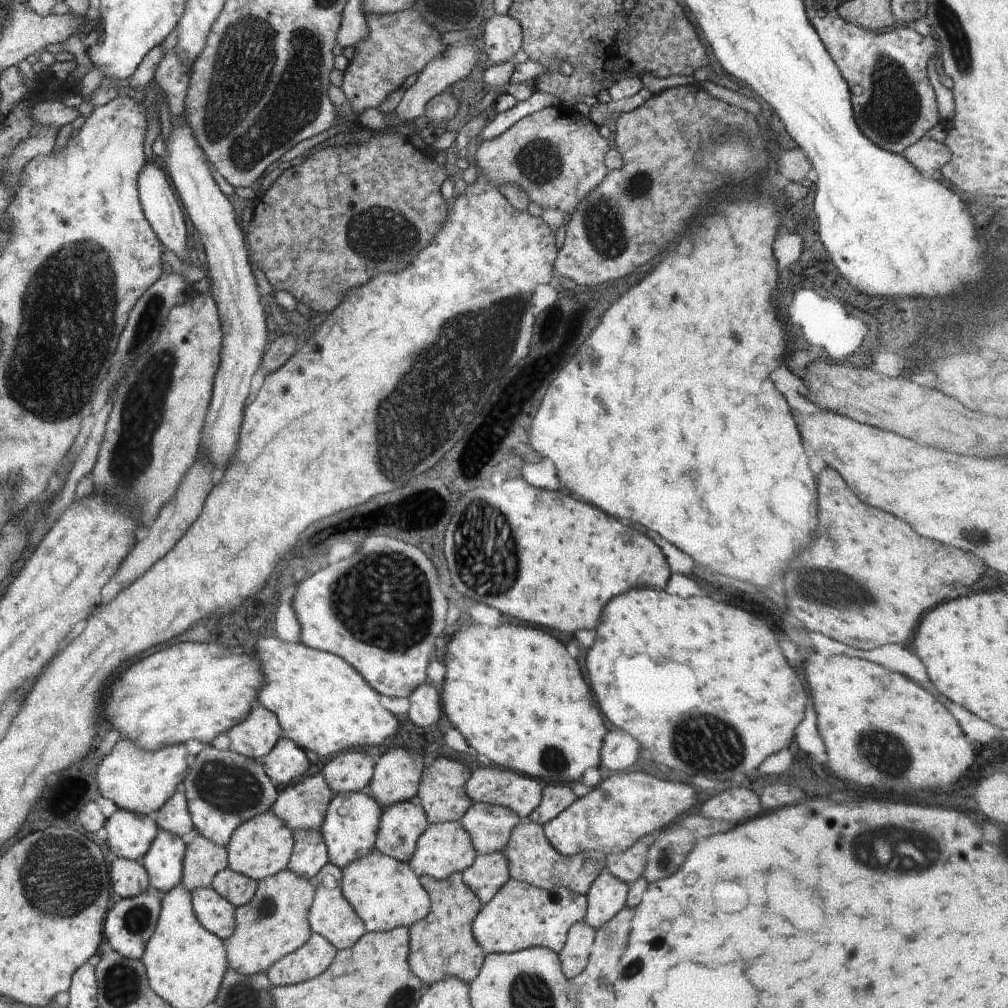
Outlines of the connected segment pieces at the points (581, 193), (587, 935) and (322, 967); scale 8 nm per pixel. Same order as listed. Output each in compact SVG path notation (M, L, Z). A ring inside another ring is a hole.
M552 105L534 114L522 117L506 132L494 140L482 141L477 147L475 165L490 184L500 189L504 184L516 184L528 195L529 202L540 204L543 210L554 208L574 212L578 202L606 178L609 170L604 166L604 156L609 150L608 140L600 135L599 126L581 115L574 106Z
M585 920L570 927L564 948L559 952L562 972L567 979L573 979L586 968L594 938L595 930Z
M312 933L306 944L272 964L266 974L273 987L306 982L322 974L332 964L336 953L333 944Z

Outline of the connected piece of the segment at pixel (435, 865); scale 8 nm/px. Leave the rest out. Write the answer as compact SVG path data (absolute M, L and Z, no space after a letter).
M461 822L429 824L417 840L416 848L409 865L416 876L430 876L434 880L444 880L454 872L463 872L474 864L477 852L470 840L470 835Z

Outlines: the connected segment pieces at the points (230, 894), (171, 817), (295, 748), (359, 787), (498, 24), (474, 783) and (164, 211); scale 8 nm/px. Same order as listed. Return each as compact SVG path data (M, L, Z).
M227 867L213 878L211 887L234 907L241 907L252 900L257 889L257 881Z
M175 792L174 796L166 800L166 804L157 810L153 817L160 829L178 836L184 836L194 829L188 812L188 803L182 792Z
M286 737L276 742L276 746L261 759L261 763L268 778L276 785L296 782L310 766L305 750Z
M346 750L322 768L328 788L334 795L367 790L373 777L374 761L363 750Z
M508 15L489 18L484 26L484 51L494 65L508 62L521 56L522 29Z
M488 765L472 772L466 781L465 790L473 802L484 802L510 808L511 811L525 820L540 804L543 783L514 771L498 770L498 768L492 768Z
M154 158L150 161L150 164L145 164L138 184L140 185L142 208L145 209L146 220L149 220L156 238L160 240L164 248L167 247L168 250L176 252L182 262L190 262L188 258L188 244L186 244L186 218L184 218L180 203L176 200L176 196L174 196L174 190L168 184L164 171L158 168Z

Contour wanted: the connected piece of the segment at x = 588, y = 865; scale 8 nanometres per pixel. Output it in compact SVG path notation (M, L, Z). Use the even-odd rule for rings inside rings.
M530 820L522 821L513 828L503 853L510 865L510 878L538 888L548 889L551 885L571 888L572 892L581 895L588 894L592 882L607 863L607 855L598 851L584 850L572 856L560 854L545 837L543 825Z

